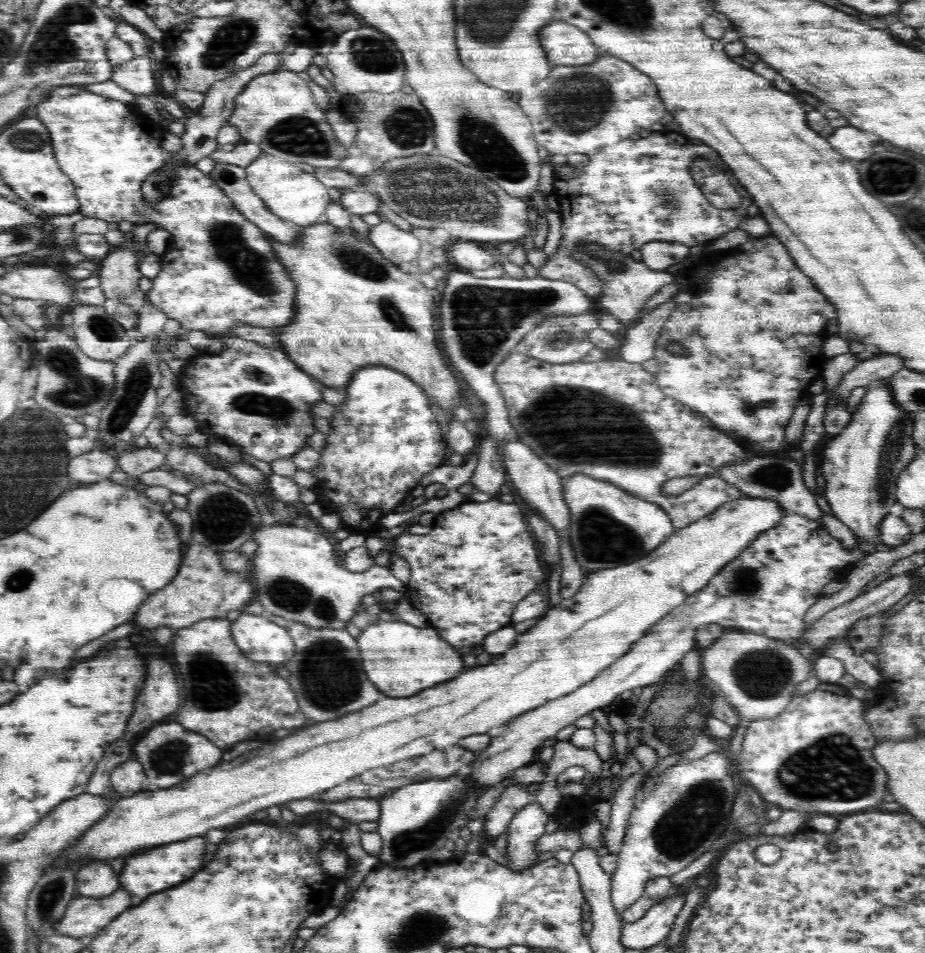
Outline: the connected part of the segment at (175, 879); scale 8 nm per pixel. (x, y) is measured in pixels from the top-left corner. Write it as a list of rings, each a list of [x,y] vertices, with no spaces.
[[[193,836],[190,839],[181,840],[180,842],[165,844],[158,847],[154,852],[142,852],[140,856],[128,856],[126,866],[120,874],[120,884],[124,890],[132,892],[134,896],[148,896],[154,892],[162,892],[170,886],[176,886],[188,878],[192,878],[196,874],[196,870],[200,870],[204,866],[204,846],[206,846],[206,838],[202,836]]]

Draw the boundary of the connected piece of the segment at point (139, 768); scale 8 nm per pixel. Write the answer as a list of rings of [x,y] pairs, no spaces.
[[[130,758],[119,764],[111,773],[111,786],[119,794],[138,793],[146,787],[147,774],[141,762]]]

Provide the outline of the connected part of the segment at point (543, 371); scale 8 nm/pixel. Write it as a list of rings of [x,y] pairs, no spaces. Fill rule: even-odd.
[[[510,352],[494,370],[494,381],[498,383],[500,392],[503,396],[505,406],[508,407],[510,425],[513,428],[513,437],[518,438],[520,442],[530,447],[534,454],[540,459],[544,460],[544,463],[548,464],[548,467],[556,471],[556,474],[560,475],[560,478],[565,480],[570,475],[582,474],[588,475],[596,480],[601,480],[606,483],[612,483],[616,487],[624,488],[624,490],[630,494],[648,502],[653,502],[666,513],[672,521],[672,526],[677,529],[684,528],[704,516],[712,512],[716,512],[716,508],[720,508],[722,504],[726,504],[728,500],[738,500],[742,496],[739,488],[735,485],[728,484],[722,477],[716,476],[716,471],[720,466],[728,465],[730,463],[738,463],[750,456],[749,452],[746,452],[738,442],[732,440],[726,434],[712,428],[708,424],[708,421],[704,419],[702,415],[695,413],[690,408],[684,406],[680,401],[664,394],[664,391],[659,387],[657,378],[654,374],[648,373],[641,365],[641,363],[629,363],[615,357],[609,357],[599,362],[578,362],[578,363],[566,363],[566,364],[552,364],[545,363],[538,359],[520,354]],[[698,474],[704,474],[705,479],[702,479],[699,483],[696,483],[692,488],[682,492],[678,495],[666,495],[662,494],[662,486],[672,480],[672,478],[684,478],[684,476],[698,476]]]

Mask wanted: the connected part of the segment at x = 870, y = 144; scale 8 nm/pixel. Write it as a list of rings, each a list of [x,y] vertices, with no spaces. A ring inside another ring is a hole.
[[[846,126],[846,128],[834,130],[828,136],[828,142],[842,156],[848,156],[854,160],[866,160],[874,154],[874,142],[878,142],[878,140],[872,140],[870,132],[862,132],[854,126]]]

